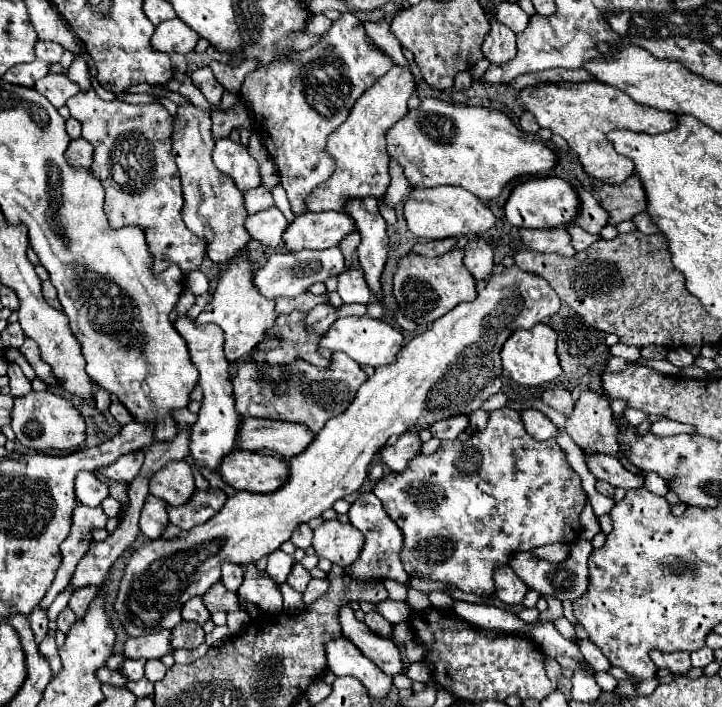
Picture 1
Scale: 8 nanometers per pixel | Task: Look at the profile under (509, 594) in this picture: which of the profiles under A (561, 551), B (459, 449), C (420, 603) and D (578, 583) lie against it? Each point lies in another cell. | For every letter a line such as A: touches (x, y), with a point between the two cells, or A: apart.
A: apart
B: touches (493, 576)
C: apart
D: touches (519, 576)

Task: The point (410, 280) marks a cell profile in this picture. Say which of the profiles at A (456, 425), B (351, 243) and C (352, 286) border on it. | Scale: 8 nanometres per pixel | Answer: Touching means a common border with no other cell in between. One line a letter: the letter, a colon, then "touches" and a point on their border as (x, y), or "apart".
A: apart
B: apart
C: apart

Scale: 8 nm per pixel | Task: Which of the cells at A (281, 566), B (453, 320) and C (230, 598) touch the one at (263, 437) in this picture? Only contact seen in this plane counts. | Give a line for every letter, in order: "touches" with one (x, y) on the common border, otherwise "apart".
A: apart
B: touches (304, 449)
C: apart

